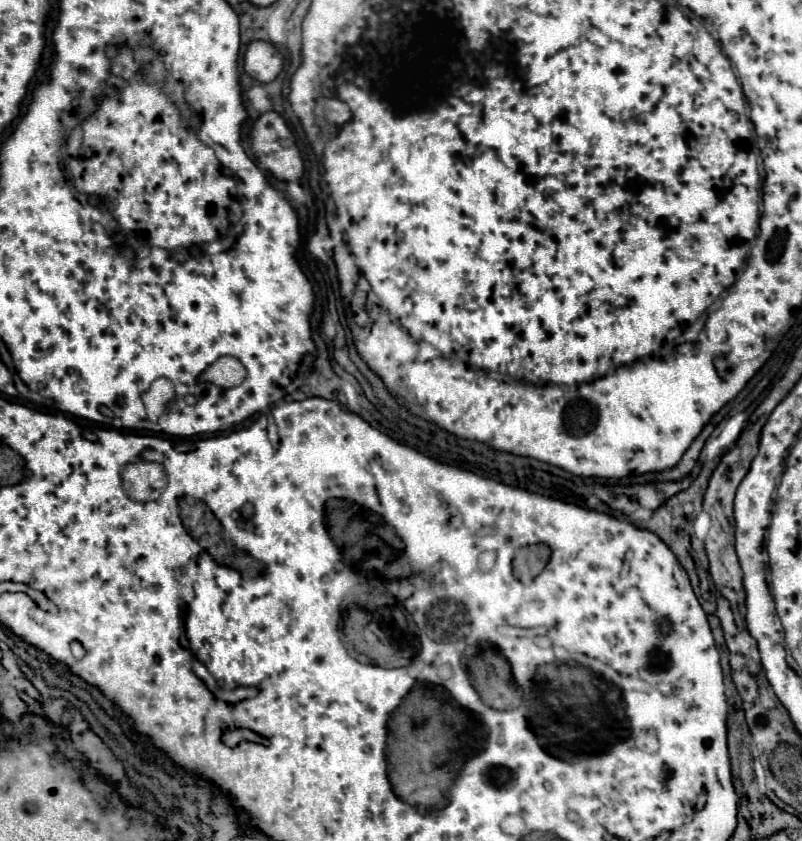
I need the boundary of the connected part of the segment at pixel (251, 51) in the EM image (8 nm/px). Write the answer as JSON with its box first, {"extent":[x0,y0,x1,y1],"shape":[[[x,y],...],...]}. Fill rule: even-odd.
{"extent":[244,41,284,83],"shape":[[[252,41],[244,55],[244,69],[262,83],[274,81],[284,67],[282,53],[268,41]]]}

